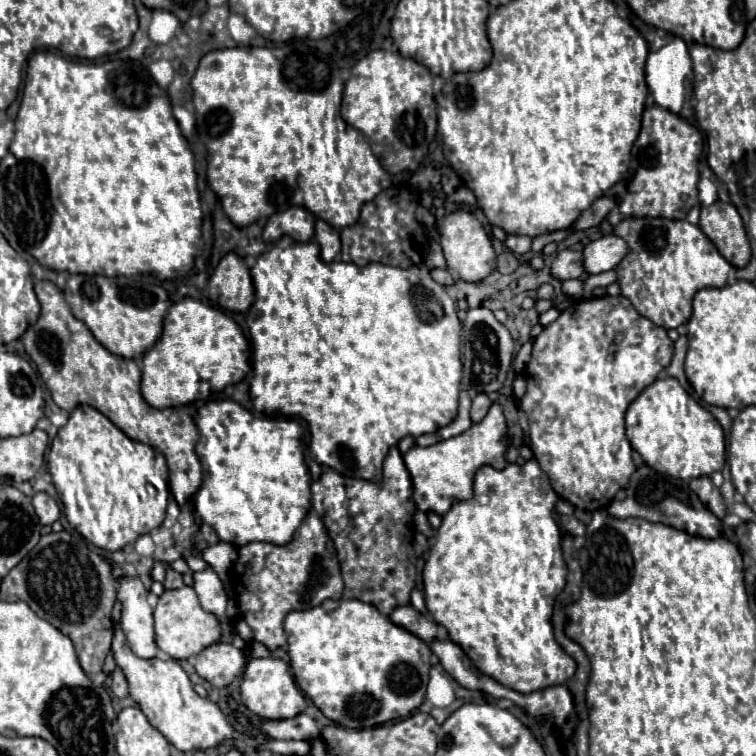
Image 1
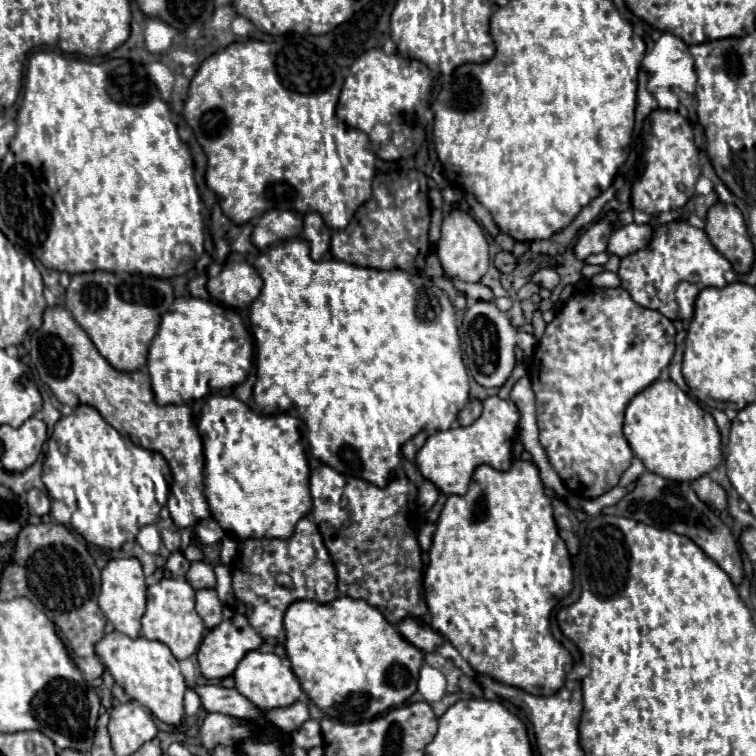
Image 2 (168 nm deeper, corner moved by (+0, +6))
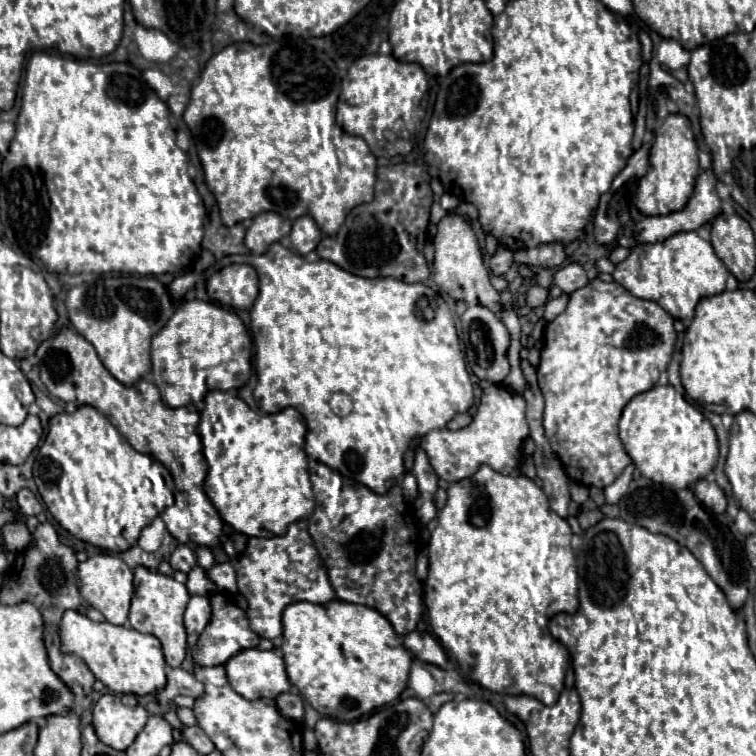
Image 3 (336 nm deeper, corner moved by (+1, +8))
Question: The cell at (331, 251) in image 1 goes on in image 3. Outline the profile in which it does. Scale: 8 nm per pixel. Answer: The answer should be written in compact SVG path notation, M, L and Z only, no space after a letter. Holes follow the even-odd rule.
M301 216L293 222L289 238L291 238L293 246L297 248L297 252L301 256L307 256L309 252L313 252L317 248L319 240L321 240L321 232L311 216Z

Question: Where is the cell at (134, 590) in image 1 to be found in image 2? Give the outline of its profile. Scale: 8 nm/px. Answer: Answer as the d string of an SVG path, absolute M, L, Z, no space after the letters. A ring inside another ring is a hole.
M120 558L120 560L108 560L108 564L100 570L102 582L100 582L100 594L98 594L98 606L108 618L108 622L114 624L114 630L138 638L140 636L140 618L146 608L146 582L142 574L142 566L136 558Z

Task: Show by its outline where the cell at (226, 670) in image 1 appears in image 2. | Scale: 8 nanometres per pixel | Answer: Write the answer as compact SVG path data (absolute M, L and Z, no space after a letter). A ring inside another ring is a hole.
M224 606L224 616L222 616L220 626L212 628L204 636L204 640L202 640L202 644L200 644L198 652L196 652L200 670L202 670L202 674L206 678L218 678L218 680L226 678L226 676L230 676L234 672L238 662L244 658L244 654L248 654L250 650L258 650L262 642L264 640L256 634L256 630L252 630L252 626L250 626L250 622L248 622L248 618L244 614L236 612L230 606Z

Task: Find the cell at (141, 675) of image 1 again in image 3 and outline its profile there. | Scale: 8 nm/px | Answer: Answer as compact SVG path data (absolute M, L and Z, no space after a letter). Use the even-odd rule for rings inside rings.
M67 610L61 622L63 652L75 652L111 692L147 696L167 686L167 662L163 646L155 636L141 634L133 628L113 626L109 622L93 622L85 614Z

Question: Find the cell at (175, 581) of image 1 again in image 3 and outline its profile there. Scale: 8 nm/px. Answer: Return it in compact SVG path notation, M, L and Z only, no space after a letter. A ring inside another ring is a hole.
M179 544L179 546L173 550L173 554L171 554L171 558L169 558L169 564L171 564L173 570L181 570L181 572L187 574L187 572L197 564L197 558L195 558L195 552L193 552L189 546Z

